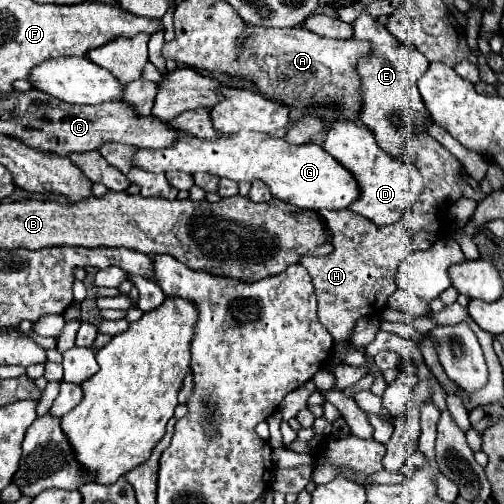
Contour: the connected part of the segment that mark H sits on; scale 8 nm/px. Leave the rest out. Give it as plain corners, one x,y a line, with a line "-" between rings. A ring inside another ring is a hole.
426,134
426,138
414,136
414,140
408,140
402,158
422,174
428,186
424,187
419,201
414,203
408,212
404,212
396,224
376,226
374,222
350,210
320,210
320,218
324,220
326,228
332,230
334,252
324,258
312,258
312,256
300,258
300,264
308,270
316,288
318,318
336,342
350,342
352,330
360,318
374,316
384,310
388,296
396,290
398,264
410,252
426,250
442,238
438,236
442,228
443,233
449,228
441,225
442,220
437,220
437,209
441,205
442,208
446,208
448,204
454,204
456,200
462,198
462,186
460,186
462,164
430,134
-
418,140
426,144
416,146
-
418,148
420,152
424,150
424,156
420,154
420,158
418,158

